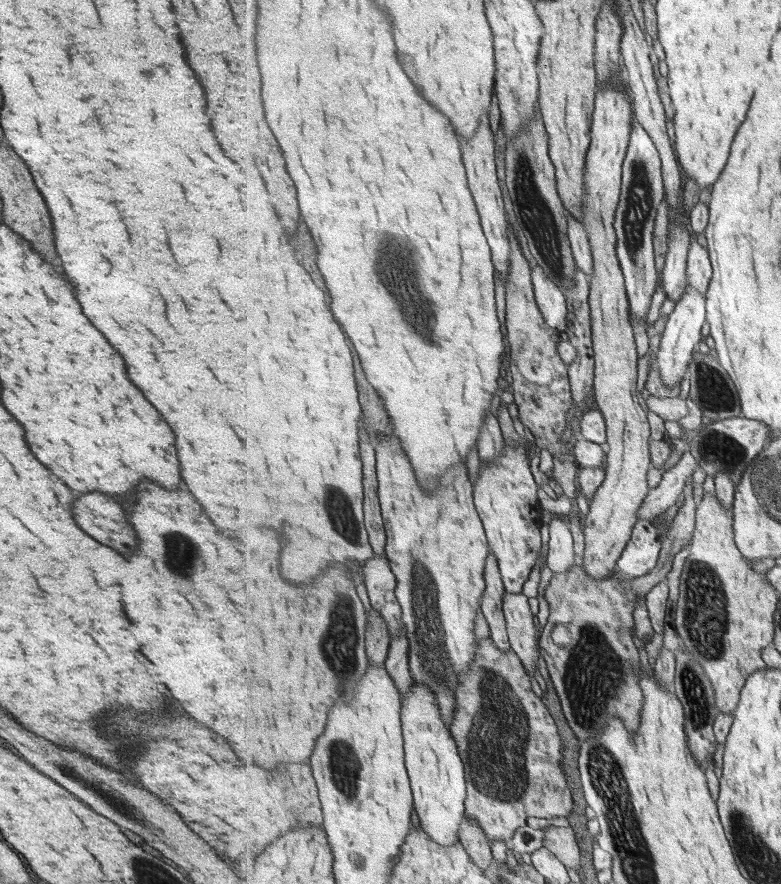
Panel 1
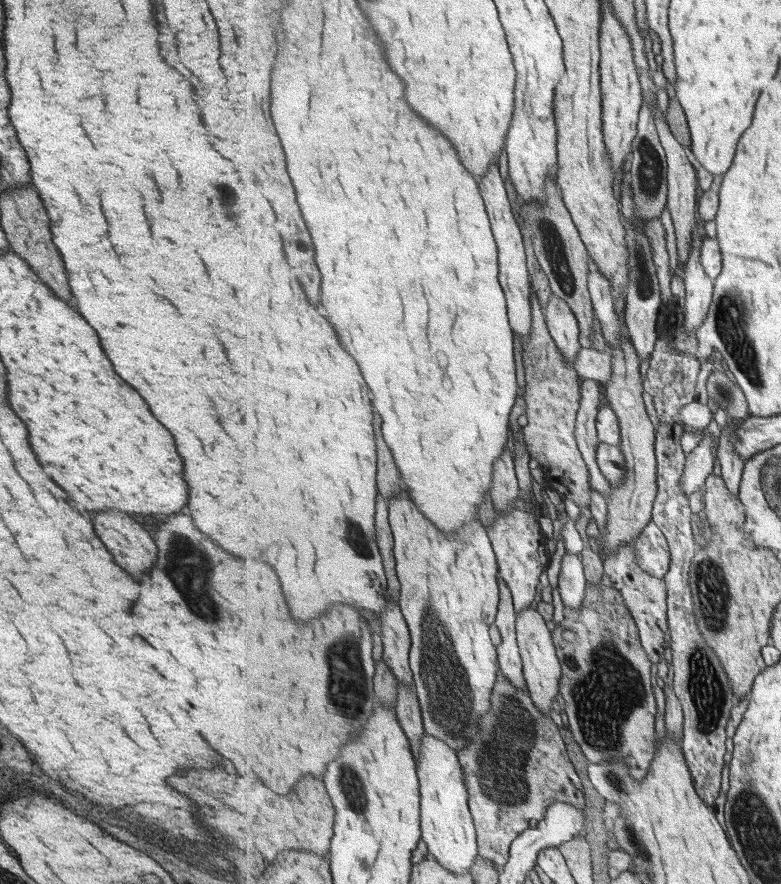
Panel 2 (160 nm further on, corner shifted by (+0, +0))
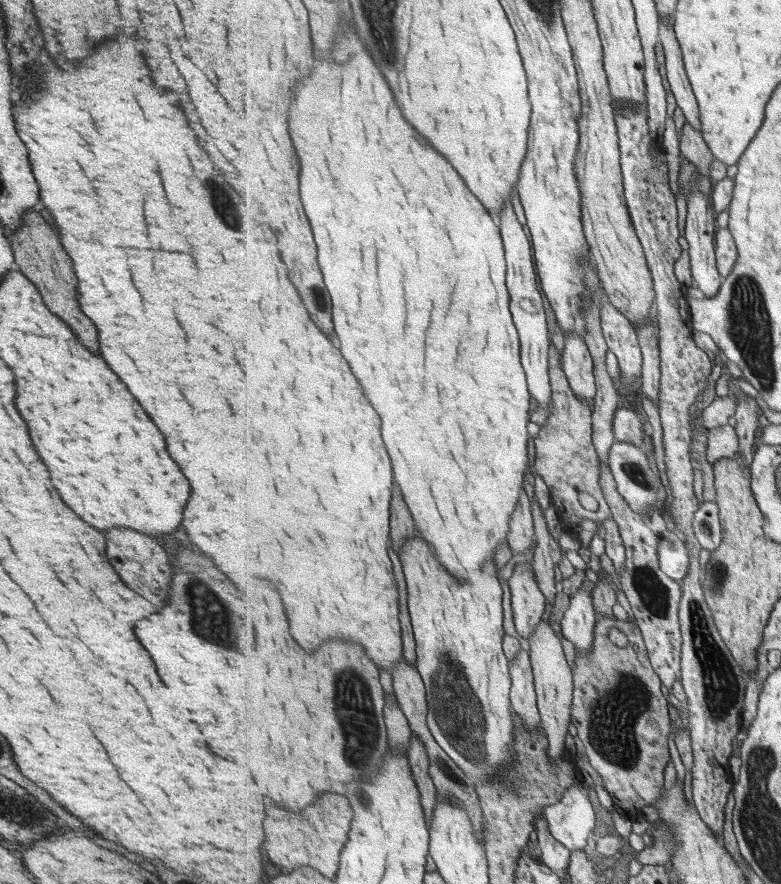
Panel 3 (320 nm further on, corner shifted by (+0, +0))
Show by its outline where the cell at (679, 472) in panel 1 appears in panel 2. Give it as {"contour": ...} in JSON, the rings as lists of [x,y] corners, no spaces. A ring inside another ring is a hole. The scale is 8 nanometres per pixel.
{"contour":[[[703,430],[704,437],[686,457],[686,469],[681,477],[681,486],[687,493],[687,498],[693,492],[705,487],[708,476],[717,471],[718,447],[709,430]]]}

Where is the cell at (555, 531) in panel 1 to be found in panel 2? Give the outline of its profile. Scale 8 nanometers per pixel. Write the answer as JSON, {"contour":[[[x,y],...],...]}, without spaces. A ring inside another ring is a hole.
{"contour":[[[565,552],[561,560],[558,584],[564,606],[573,610],[579,610],[584,606],[588,580],[579,556]]]}

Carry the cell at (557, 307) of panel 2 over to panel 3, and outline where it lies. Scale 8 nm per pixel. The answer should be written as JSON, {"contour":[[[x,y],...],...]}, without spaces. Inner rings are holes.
{"contour":[[[564,332],[565,345],[562,367],[575,395],[593,408],[597,397],[594,358],[584,338],[574,332]]]}

